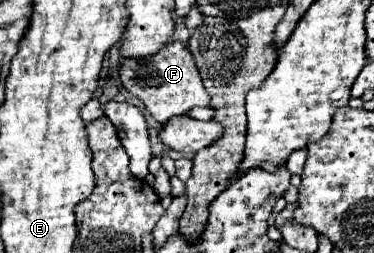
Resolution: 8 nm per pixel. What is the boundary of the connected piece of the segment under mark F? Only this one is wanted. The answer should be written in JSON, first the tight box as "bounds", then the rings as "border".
{"bounds":[119,41,209,125],"border":[[[179,41],[165,45],[159,53],[151,57],[127,59],[119,69],[119,77],[123,87],[135,97],[139,97],[149,109],[149,113],[163,125],[175,115],[189,113],[193,107],[209,107],[209,95],[201,83],[195,61],[189,49]]]}

